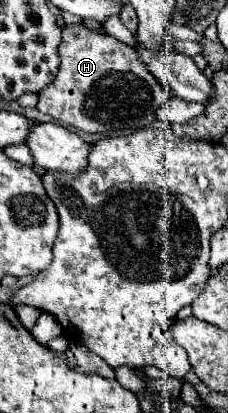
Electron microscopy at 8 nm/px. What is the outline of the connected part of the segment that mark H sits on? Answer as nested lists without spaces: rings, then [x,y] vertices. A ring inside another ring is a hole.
[[[70,24],[62,26],[62,40],[58,44],[58,56],[60,56],[60,66],[56,72],[56,78],[40,90],[40,100],[38,100],[38,110],[52,116],[54,120],[60,120],[64,124],[70,124],[78,130],[84,132],[110,132],[110,130],[124,130],[124,128],[144,128],[152,122],[156,122],[156,110],[160,110],[170,98],[172,92],[164,88],[162,82],[148,70],[148,66],[140,60],[138,52],[108,36],[108,34],[98,34],[98,32],[88,32],[82,24]]]

